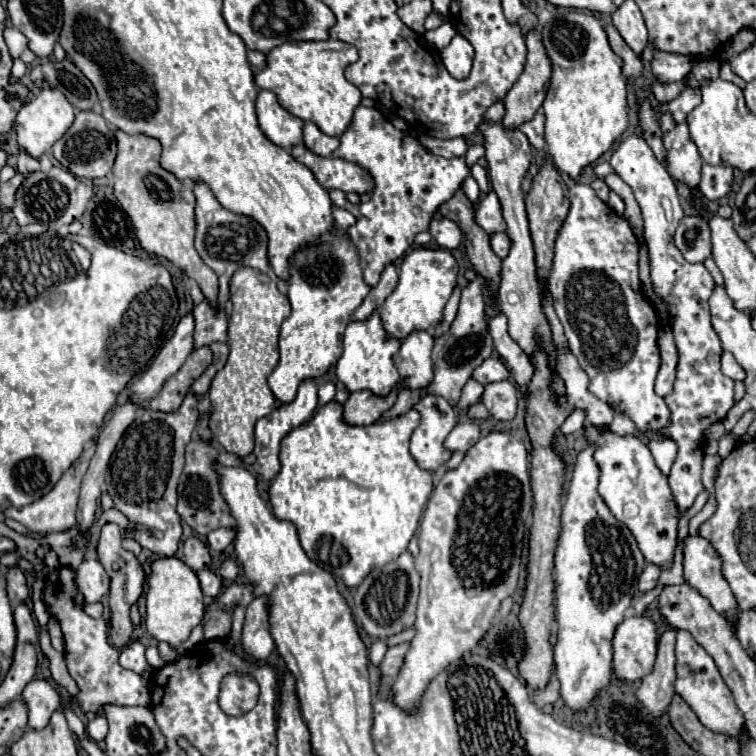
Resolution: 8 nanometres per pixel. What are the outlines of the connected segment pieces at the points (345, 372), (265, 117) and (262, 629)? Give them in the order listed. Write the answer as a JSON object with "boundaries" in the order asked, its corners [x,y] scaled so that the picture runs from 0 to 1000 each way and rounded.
{"boundaries":[[[[500,410],[484,426],[463,426],[455,439],[455,466],[444,481],[444,497],[458,511],[460,519],[489,516],[497,524],[513,524],[521,511],[529,505],[529,495],[524,492],[519,471],[526,466],[526,450],[508,450],[511,439],[505,434]]],[[[344,119],[339,132],[339,148],[341,148],[341,161],[347,175],[365,193],[384,198],[386,193],[399,188],[402,161],[386,153],[381,146],[376,146],[362,122]]],[[[347,788],[336,791],[325,804],[320,831],[320,860],[339,876],[349,876],[362,860],[362,847],[354,831],[354,802]]]]}

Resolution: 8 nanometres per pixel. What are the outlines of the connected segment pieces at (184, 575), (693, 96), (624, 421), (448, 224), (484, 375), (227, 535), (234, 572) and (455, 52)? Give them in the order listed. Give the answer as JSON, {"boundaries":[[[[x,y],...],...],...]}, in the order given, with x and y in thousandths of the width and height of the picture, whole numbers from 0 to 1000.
{"boundaries":[[[[212,738],[201,746],[201,759],[196,765],[196,786],[193,786],[193,833],[209,847],[225,852],[225,857],[235,857],[249,847],[254,831],[267,823],[270,815],[270,786],[265,780],[262,765],[254,751],[249,751],[235,738]]],[[[907,116],[894,132],[889,132],[886,138],[873,140],[873,143],[876,143],[876,148],[878,148],[878,146],[886,146],[894,161],[905,161],[907,153],[910,153],[910,148],[913,148],[918,140],[923,140],[923,138],[926,138],[926,127],[923,127],[915,116]]],[[[815,548],[815,550],[812,550],[812,558],[807,561],[807,569],[812,569],[815,574],[836,574],[836,577],[847,577],[844,569],[839,566],[836,556],[831,556],[831,553],[823,550],[823,548]]],[[[593,288],[587,291],[571,291],[569,296],[569,310],[571,315],[577,317],[577,323],[582,328],[590,328],[590,331],[603,331],[608,328],[608,320],[611,320],[611,304]]],[[[646,474],[627,489],[627,503],[635,505],[638,511],[669,503],[672,497],[675,497],[675,492],[672,492],[669,481],[664,476],[659,476],[659,474]]],[[[288,698],[275,706],[275,722],[288,730],[294,730],[302,720],[307,720],[307,714],[310,714],[310,701],[304,698]]],[[[296,741],[296,746],[294,746],[294,749],[291,749],[291,754],[288,754],[291,765],[304,767],[304,770],[315,762],[315,757],[317,757],[317,751],[315,751],[315,746],[312,746],[310,741]]],[[[603,45],[598,50],[598,56],[585,66],[585,82],[587,82],[587,87],[606,106],[611,106],[611,103],[616,103],[622,98],[624,77],[627,77],[627,63],[608,45]]]]}

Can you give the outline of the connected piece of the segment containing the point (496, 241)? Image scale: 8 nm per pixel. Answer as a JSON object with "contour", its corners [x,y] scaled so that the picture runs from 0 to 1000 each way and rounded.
{"contour":[[[659,307],[659,310],[653,310],[651,315],[651,331],[661,339],[661,341],[667,341],[667,339],[672,339],[672,333],[675,333],[675,315],[667,310],[667,307]]]}

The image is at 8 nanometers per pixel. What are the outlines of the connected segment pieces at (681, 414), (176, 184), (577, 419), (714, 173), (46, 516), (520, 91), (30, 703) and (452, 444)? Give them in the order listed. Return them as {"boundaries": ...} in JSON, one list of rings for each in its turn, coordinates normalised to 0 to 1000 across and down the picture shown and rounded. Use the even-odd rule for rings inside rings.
{"boundaries":[[[[844,177],[831,180],[812,198],[810,222],[815,230],[839,251],[839,262],[849,278],[852,288],[852,315],[860,331],[860,365],[865,381],[876,397],[886,402],[886,429],[892,439],[892,450],[897,458],[899,479],[894,489],[892,519],[881,524],[884,540],[889,542],[889,558],[878,569],[897,587],[897,606],[884,630],[884,640],[892,653],[892,664],[905,680],[921,661],[921,656],[931,648],[929,643],[929,577],[937,563],[952,558],[960,545],[971,537],[971,503],[958,497],[952,489],[955,455],[950,442],[939,429],[939,389],[944,381],[944,370],[931,349],[913,349],[902,341],[899,331],[892,325],[892,304],[894,296],[905,288],[905,278],[899,270],[899,259],[894,254],[892,238],[884,225],[868,212],[860,193]]],[[[153,175],[156,206],[151,214],[151,259],[156,262],[164,280],[172,286],[180,317],[185,325],[206,339],[222,341],[230,352],[243,357],[257,368],[270,386],[275,402],[288,407],[288,365],[267,347],[257,328],[259,310],[259,262],[254,246],[241,243],[228,228],[212,220],[214,193],[209,185],[196,180],[172,180],[167,175]]],[[[759,542],[759,545],[757,545],[757,548],[754,548],[749,556],[746,556],[746,561],[738,566],[738,577],[749,579],[749,577],[754,577],[757,571],[767,569],[772,556],[775,556],[775,548],[772,548],[770,542]]],[[[929,220],[929,238],[926,238],[926,251],[931,262],[937,265],[950,265],[958,262],[966,249],[968,249],[968,235],[971,235],[971,222],[968,220]]],[[[116,601],[106,603],[106,606],[82,627],[82,632],[71,640],[71,646],[69,646],[61,656],[56,656],[53,661],[37,667],[37,669],[29,669],[29,672],[8,672],[8,675],[5,675],[5,683],[24,688],[26,693],[32,693],[40,704],[45,704],[45,706],[50,706],[50,709],[61,709],[61,706],[69,706],[69,704],[87,704],[87,701],[93,701],[93,698],[101,693],[103,651],[106,651],[106,638],[108,638],[108,630],[111,630],[114,622],[116,622]]],[[[701,40],[696,45],[696,63],[698,63],[698,74],[696,74],[696,85],[693,85],[693,95],[688,98],[688,103],[683,106],[683,111],[675,116],[675,122],[667,130],[669,138],[669,153],[664,159],[664,164],[669,169],[685,169],[688,164],[704,159],[704,153],[709,151],[709,146],[717,140],[722,122],[728,116],[728,101],[730,101],[730,82],[722,71],[722,63],[717,58],[717,48],[712,40]]],[[[48,897],[32,910],[29,926],[37,937],[37,960],[45,966],[56,966],[63,958],[69,942],[83,930],[77,915],[58,897]]],[[[608,558],[590,579],[593,595],[619,595],[635,579],[635,563],[630,558]]]]}

